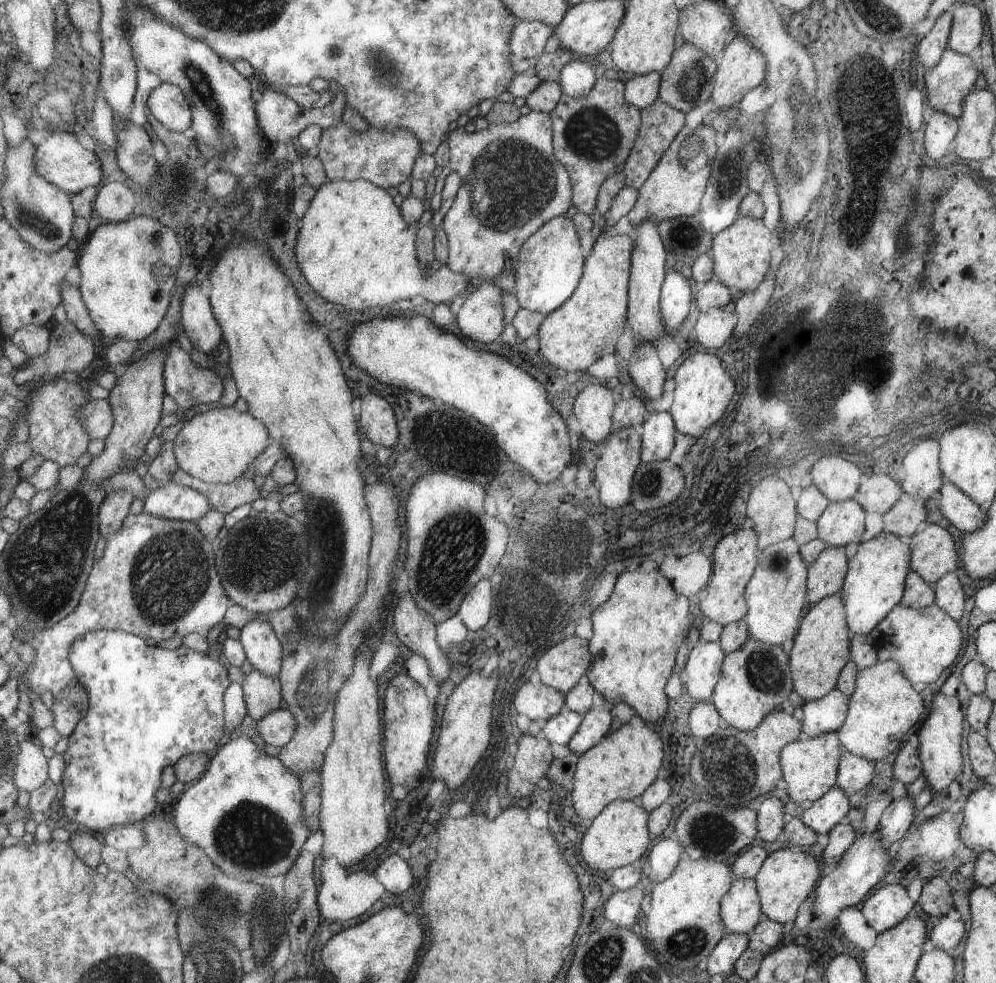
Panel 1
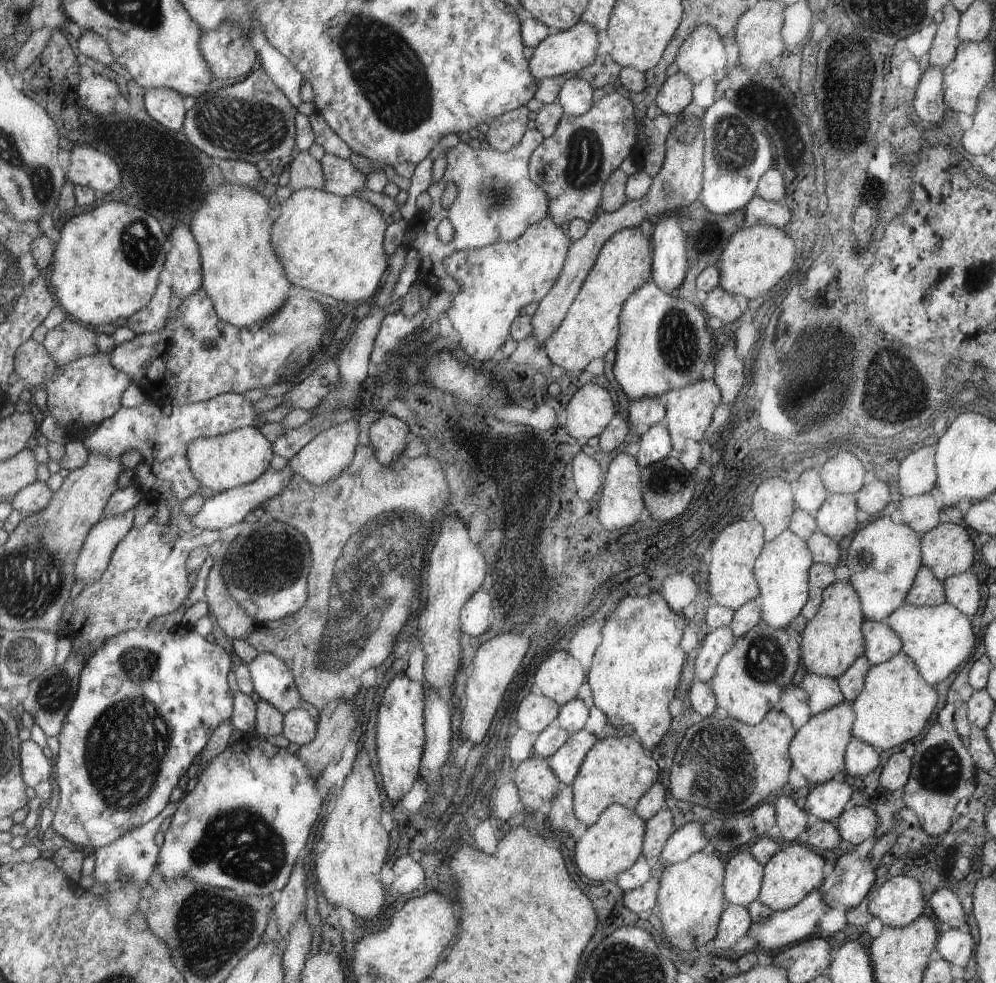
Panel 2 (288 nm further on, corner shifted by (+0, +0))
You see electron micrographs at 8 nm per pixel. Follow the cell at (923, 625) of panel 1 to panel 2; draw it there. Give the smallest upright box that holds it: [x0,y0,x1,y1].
[883,602,975,686]

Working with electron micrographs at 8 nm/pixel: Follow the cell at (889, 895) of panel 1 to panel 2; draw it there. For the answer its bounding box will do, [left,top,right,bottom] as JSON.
[867,876,923,928]

